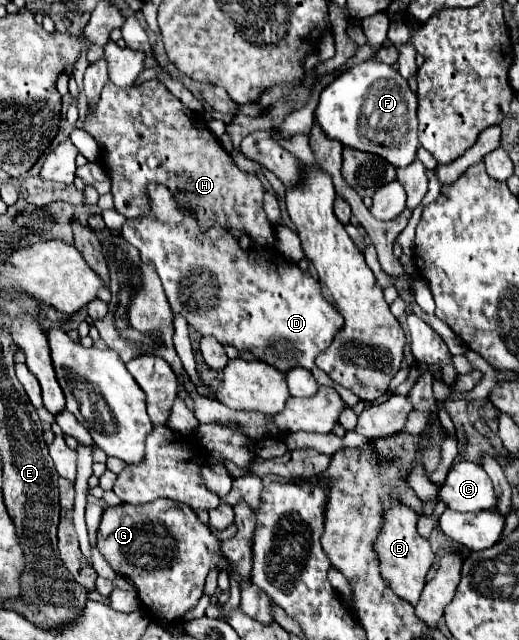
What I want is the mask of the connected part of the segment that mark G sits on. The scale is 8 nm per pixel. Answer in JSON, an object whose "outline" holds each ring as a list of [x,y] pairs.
{"outline":[[[156,499],[154,503],[146,503],[146,505],[108,507],[104,511],[104,517],[98,529],[98,549],[106,557],[106,561],[112,565],[114,571],[120,571],[122,575],[134,581],[134,587],[142,603],[154,609],[166,621],[182,619],[184,613],[198,603],[198,599],[204,593],[206,575],[212,569],[226,571],[226,573],[230,573],[232,569],[232,565],[226,561],[226,557],[220,551],[220,541],[210,533],[208,525],[200,523],[196,513],[190,507],[182,509],[178,503],[170,499]]]}

